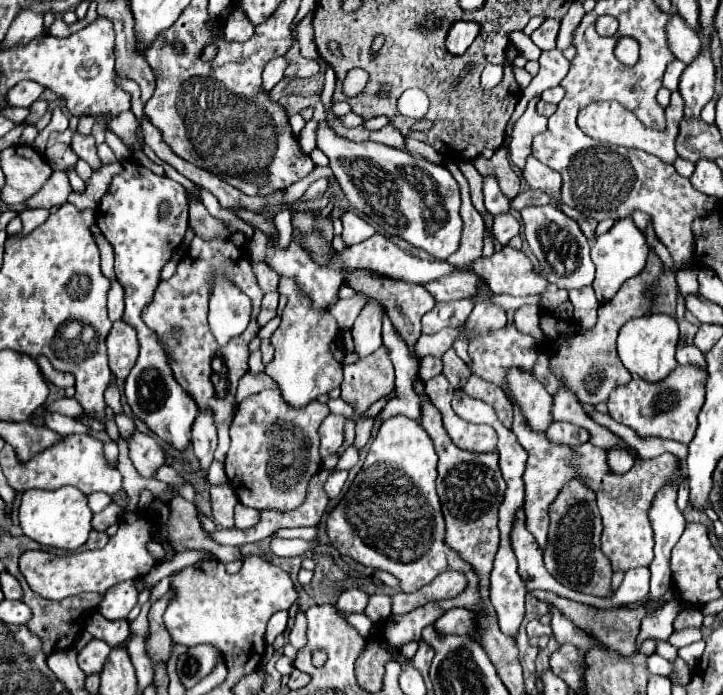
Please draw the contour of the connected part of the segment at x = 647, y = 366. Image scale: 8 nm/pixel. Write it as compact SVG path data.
M653 313L653 315L631 319L629 323L623 325L623 329L619 331L619 339L617 339L621 363L635 377L641 377L645 381L661 381L677 367L677 361L675 361L677 339L679 339L679 329L677 329L675 317Z

